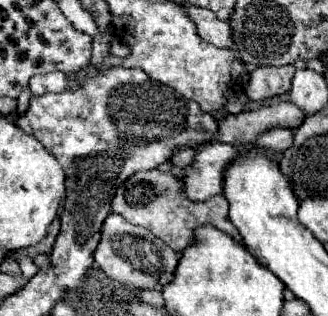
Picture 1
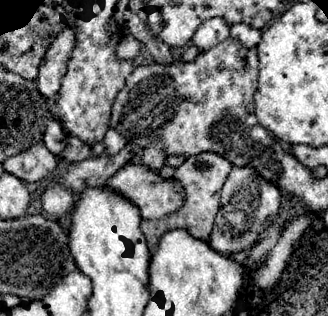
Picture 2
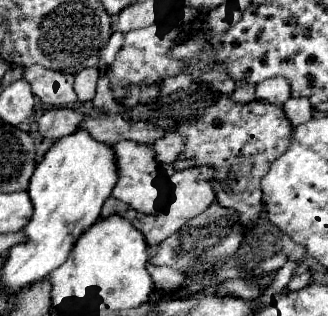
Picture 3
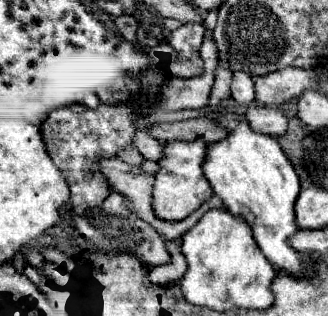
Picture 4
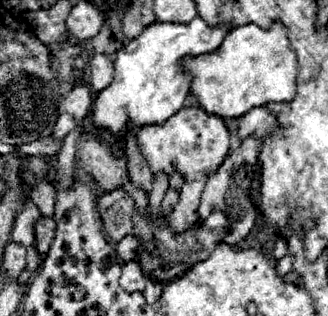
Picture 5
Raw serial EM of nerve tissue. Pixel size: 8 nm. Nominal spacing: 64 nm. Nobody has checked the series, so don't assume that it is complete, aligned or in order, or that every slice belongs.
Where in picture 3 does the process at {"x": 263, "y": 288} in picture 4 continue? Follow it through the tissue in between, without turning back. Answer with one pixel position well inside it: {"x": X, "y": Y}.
{"x": 106, "y": 272}

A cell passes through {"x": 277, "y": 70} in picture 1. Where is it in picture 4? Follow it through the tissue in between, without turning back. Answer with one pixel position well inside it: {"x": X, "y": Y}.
{"x": 277, "y": 88}

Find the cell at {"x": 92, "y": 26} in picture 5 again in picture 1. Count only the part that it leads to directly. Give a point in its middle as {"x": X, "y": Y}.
{"x": 310, "y": 92}

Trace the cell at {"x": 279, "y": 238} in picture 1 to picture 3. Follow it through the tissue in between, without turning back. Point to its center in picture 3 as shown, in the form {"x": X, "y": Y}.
{"x": 69, "y": 184}

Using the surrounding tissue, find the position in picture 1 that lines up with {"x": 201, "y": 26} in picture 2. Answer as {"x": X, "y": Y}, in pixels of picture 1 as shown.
{"x": 55, "y": 75}

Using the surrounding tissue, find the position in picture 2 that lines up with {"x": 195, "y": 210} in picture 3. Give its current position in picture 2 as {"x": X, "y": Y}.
{"x": 220, "y": 181}

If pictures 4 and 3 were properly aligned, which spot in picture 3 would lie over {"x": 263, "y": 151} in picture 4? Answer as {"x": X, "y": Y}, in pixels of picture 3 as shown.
{"x": 64, "y": 151}

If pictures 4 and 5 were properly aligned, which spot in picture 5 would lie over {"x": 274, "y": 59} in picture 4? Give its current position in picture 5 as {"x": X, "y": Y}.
{"x": 40, "y": 77}

